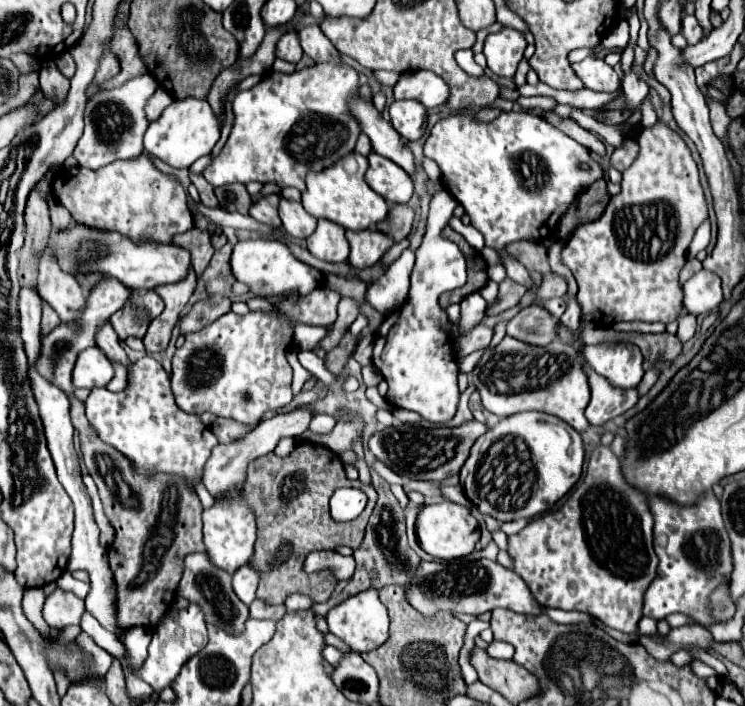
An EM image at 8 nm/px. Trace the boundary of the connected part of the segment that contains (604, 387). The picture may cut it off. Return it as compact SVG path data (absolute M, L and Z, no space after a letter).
M586 371L590 377L592 399L586 407L586 419L590 425L604 425L606 421L626 413L638 401L638 391L634 389L618 389L612 387L604 377L594 371Z

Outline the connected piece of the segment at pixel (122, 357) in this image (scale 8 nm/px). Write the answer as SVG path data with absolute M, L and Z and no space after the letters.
M106 323L106 325L98 331L96 341L98 341L98 347L106 353L108 359L112 359L112 361L116 361L116 363L122 363L122 365L126 367L126 371L130 371L132 361L130 361L128 355L124 353L124 349L122 349L122 345L120 345L120 339L118 339L118 335L114 333L114 329L112 329L110 323Z

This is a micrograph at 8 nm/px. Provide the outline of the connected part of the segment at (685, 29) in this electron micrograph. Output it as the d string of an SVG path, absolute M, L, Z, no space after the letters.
M686 15L686 17L682 19L682 29L680 29L680 33L686 37L688 45L696 45L696 43L702 39L702 29L700 29L696 17L688 17L688 15Z

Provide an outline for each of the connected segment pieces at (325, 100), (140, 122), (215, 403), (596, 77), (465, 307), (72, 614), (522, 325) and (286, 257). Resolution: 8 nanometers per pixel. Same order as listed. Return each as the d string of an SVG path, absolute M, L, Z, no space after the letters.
M310 25L298 31L300 44L304 53L314 59L312 67L294 71L294 73L278 73L270 71L256 83L252 89L236 95L232 109L236 117L234 131L226 141L220 155L212 161L212 165L204 171L204 177L214 185L226 183L276 183L280 189L296 187L298 191L306 191L304 179L310 171L322 171L334 165L338 159L346 157L354 151L356 141L362 133L354 115L350 113L348 101L358 95L358 73L340 59L338 49L328 41L328 37L320 31L318 25Z
M146 73L128 79L120 87L104 89L98 91L94 97L90 97L84 111L84 123L86 123L84 135L80 137L74 149L78 165L88 169L100 169L118 159L138 157L144 151L142 137L150 125L150 121L146 121L146 101L150 99L150 95L154 95L156 89L158 81L154 81L154 77Z
M250 311L248 315L226 313L202 331L186 335L186 343L176 349L172 359L172 393L178 407L186 413L212 411L218 417L236 419L246 425L258 425L266 411L284 407L292 401L292 367L286 361L286 347L292 341L292 329L284 319Z
M584 59L580 63L572 65L578 79L584 83L584 87L592 91L604 91L614 93L620 87L620 79L616 71L606 65L602 59Z
M472 293L470 297L466 297L462 303L462 323L458 325L460 333L466 333L468 329L472 329L476 323L480 323L486 315L486 301L480 297L480 293Z
M56 589L44 603L44 619L52 629L64 629L70 625L80 625L84 613L84 601L74 593Z
M530 305L508 321L506 333L530 345L548 345L556 339L556 319L546 309Z
M248 239L236 243L230 257L232 275L256 297L304 297L324 283L324 275L298 261L286 243L274 239Z

